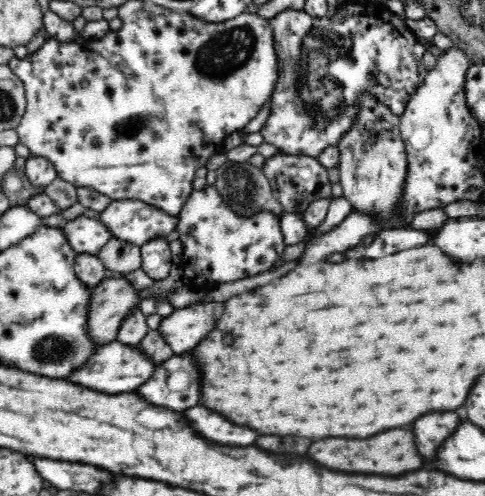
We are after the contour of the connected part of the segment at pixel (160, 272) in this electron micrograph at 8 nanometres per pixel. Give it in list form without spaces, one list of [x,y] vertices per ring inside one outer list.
[[[156,238],[141,246],[142,266],[141,269],[152,280],[164,280],[172,268],[172,252],[168,244],[170,239]]]

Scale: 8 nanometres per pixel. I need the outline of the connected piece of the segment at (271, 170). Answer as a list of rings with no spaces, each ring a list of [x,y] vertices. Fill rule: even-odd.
[[[279,153],[261,163],[263,173],[269,180],[274,197],[283,207],[284,213],[300,213],[321,198],[332,198],[331,182],[328,178],[328,169],[317,159],[311,156],[294,156]]]

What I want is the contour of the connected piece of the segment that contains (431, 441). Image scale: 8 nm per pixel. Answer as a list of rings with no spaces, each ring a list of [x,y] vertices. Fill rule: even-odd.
[[[434,412],[412,424],[412,430],[416,432],[416,446],[424,460],[432,460],[436,456],[438,448],[448,436],[452,436],[458,422],[460,418],[456,412]]]

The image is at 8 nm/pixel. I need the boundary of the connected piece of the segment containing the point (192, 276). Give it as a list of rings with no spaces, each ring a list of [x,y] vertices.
[[[206,185],[201,190],[193,190],[186,199],[186,204],[178,214],[178,225],[175,233],[183,246],[181,257],[177,265],[182,268],[183,280],[188,286],[213,286],[221,282],[234,282],[240,278],[248,278],[255,274],[270,270],[276,266],[277,260],[282,256],[284,249],[284,235],[280,231],[280,217],[268,211],[244,217],[236,215],[224,203],[222,195],[215,185]]]

